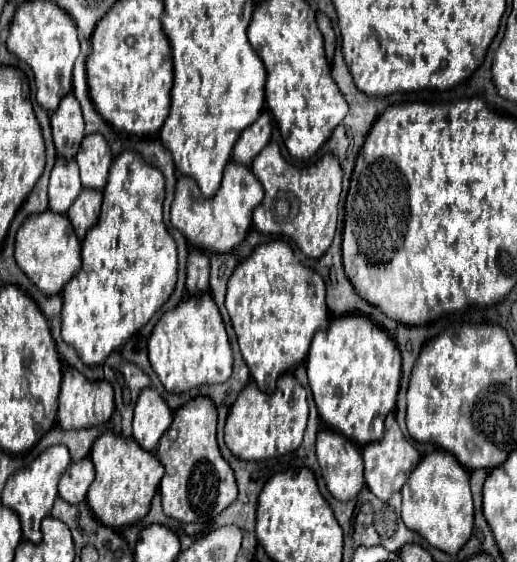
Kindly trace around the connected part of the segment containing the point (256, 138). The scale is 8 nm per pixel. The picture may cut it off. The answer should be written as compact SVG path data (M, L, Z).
M264 111L258 121L254 125L250 125L238 139L238 143L234 145L234 153L232 159L240 165L250 167L254 157L268 145L270 141L270 133L272 133L272 119L270 113Z

